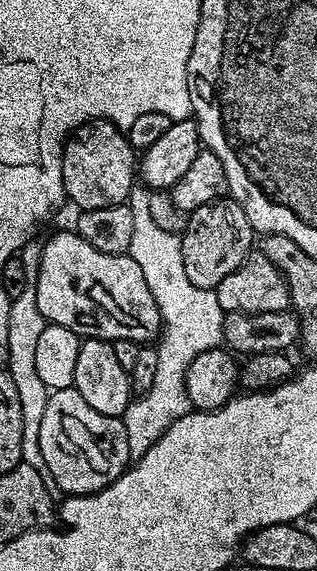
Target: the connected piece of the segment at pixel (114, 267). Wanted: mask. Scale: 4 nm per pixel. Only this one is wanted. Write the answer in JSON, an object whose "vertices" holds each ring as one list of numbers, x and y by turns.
{"vertices":[[73,229,44,240,35,301,39,301,39,313,43,313,46,324,61,325,87,339,130,339,145,345,161,334,159,305,143,281,143,269,128,254,99,253]]}

